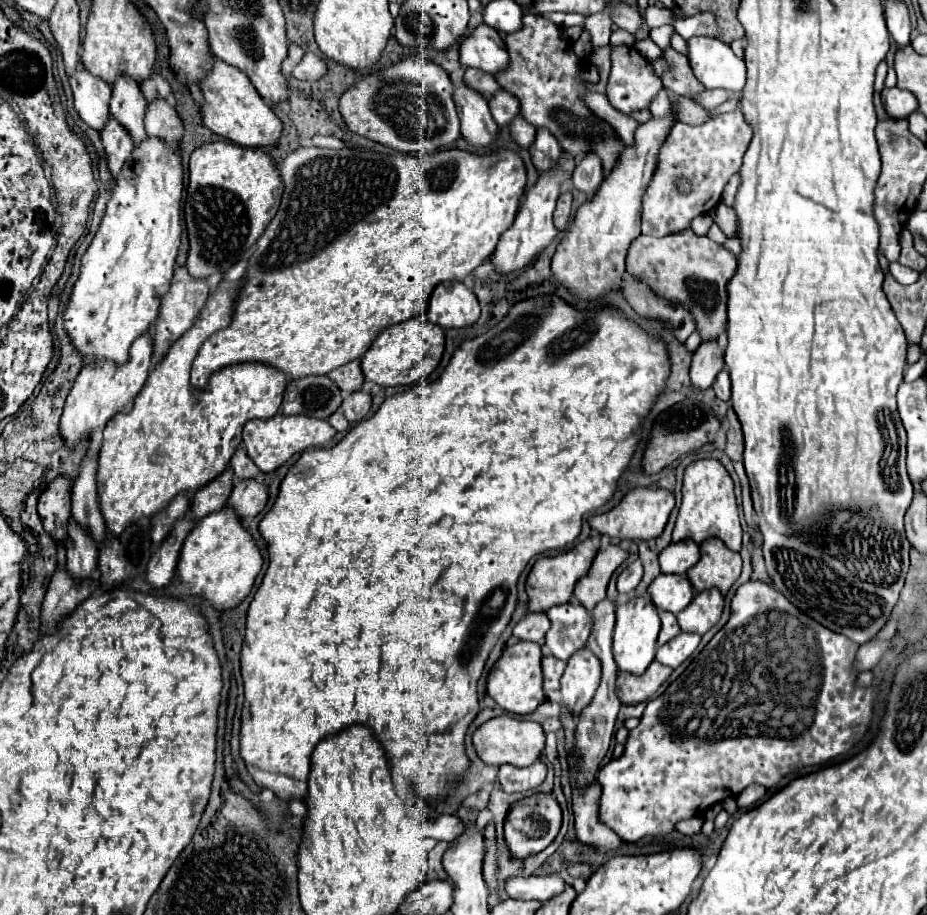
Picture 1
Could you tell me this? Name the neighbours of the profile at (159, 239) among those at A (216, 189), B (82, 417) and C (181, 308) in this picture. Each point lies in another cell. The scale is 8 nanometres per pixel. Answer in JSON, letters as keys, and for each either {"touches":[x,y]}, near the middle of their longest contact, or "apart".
{"A":{"touches":[181,215]},"B":{"touches":[127,352]},"C":{"touches":[162,297]}}

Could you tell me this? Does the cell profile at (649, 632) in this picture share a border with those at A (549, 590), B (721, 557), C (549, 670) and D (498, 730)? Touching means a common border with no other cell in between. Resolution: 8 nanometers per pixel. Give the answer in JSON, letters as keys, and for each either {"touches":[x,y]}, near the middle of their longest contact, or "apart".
{"A":"apart","B":"apart","C":"apart","D":"apart"}

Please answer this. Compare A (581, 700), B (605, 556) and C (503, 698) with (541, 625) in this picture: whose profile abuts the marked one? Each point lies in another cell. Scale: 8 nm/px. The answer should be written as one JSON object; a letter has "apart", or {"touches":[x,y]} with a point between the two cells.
{"A":"apart","B":"apart","C":{"touches":[531,641]}}

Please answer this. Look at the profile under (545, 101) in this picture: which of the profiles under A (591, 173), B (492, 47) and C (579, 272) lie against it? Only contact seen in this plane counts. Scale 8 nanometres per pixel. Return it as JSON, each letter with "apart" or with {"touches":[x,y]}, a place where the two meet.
{"A":{"touches":[595,153]},"B":{"touches":[507,55]},"C":{"touches":[615,160]}}

